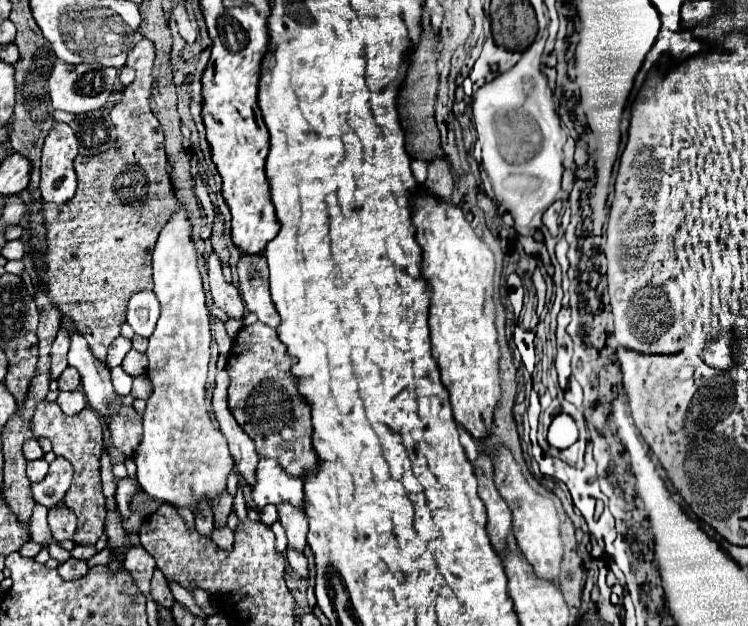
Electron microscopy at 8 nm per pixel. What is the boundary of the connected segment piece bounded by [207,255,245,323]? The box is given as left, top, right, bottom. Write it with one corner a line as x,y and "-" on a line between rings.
211,255
207,259
207,271
209,271
209,289
215,305
229,317
239,323
243,323
245,317
245,305
239,295
239,289
233,283
225,283
223,279
222,265
217,255

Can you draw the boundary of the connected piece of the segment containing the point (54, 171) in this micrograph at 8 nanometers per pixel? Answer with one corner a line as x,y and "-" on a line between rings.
55,121
45,137
41,153
41,183
39,191
45,201
65,203
77,189
73,159
77,157
77,137
67,123

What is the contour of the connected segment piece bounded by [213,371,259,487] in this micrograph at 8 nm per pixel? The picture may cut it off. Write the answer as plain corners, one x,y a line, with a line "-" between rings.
217,371
215,379
215,391
213,391
213,411
221,425
221,433
227,437
231,457
235,459
235,471
241,473
241,477
249,483
249,487
255,483
255,471
259,457
255,453
253,441
243,433
243,429
237,425
233,415
227,407
227,385
229,375
227,371

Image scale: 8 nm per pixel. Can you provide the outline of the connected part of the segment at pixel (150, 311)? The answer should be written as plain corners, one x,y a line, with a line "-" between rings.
139,291
129,299
127,323
141,337
151,337
159,319
159,301
153,291

